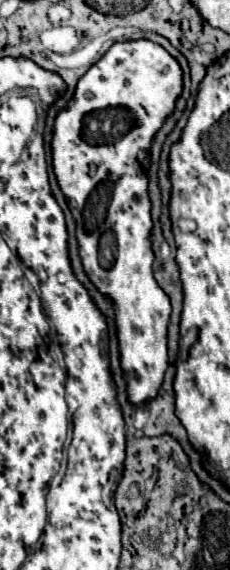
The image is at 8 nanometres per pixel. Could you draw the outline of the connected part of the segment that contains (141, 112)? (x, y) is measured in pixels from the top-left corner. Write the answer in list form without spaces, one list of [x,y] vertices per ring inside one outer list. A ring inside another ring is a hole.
[[[127,40],[113,44],[105,56],[95,62],[85,76],[79,80],[73,100],[55,120],[53,132],[53,166],[59,186],[67,200],[77,202],[77,212],[73,212],[77,222],[79,254],[89,274],[91,282],[109,296],[117,306],[117,330],[119,330],[119,350],[121,366],[127,378],[127,392],[133,404],[143,404],[155,398],[163,374],[169,366],[167,356],[167,328],[171,316],[169,296],[157,284],[153,276],[153,220],[151,220],[151,200],[147,194],[149,178],[143,168],[143,154],[149,158],[149,150],[155,134],[167,122],[175,110],[175,102],[183,92],[183,68],[181,64],[161,46],[151,40]],[[109,230],[117,240],[117,254],[109,268],[101,266],[99,260],[99,238],[101,232]]]

